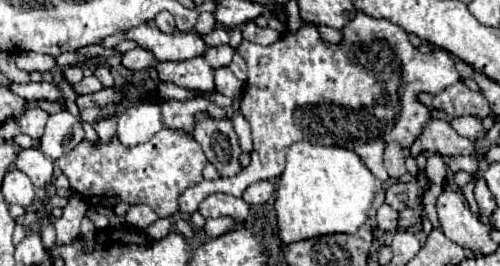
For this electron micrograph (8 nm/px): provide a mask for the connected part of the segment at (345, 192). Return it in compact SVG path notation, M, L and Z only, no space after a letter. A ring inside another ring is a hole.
M298 141L290 147L286 169L278 177L276 221L284 245L332 233L356 233L368 219L376 179L354 151Z

